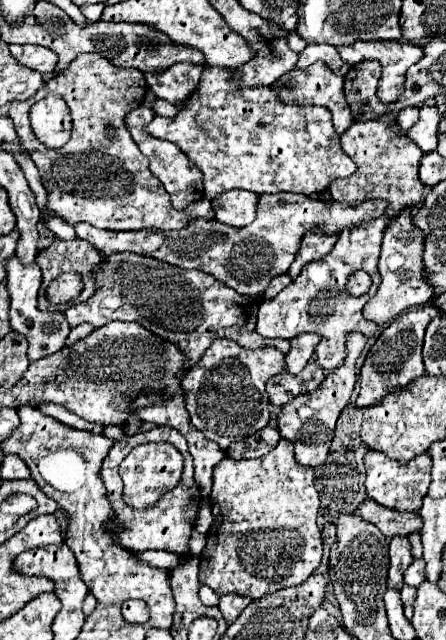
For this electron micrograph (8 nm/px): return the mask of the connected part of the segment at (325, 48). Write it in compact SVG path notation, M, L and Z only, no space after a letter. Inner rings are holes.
M308 45L298 57L298 67L308 67L314 61L328 63L328 67L342 77L350 71L350 65L340 59L336 47L332 47L332 45Z

